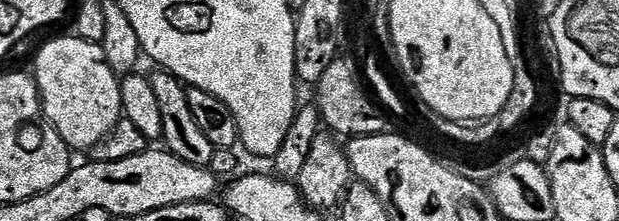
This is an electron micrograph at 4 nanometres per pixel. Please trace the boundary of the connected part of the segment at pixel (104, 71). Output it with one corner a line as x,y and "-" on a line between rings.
77,37
54,39
39,49
32,75
42,97
46,118
58,130
66,146
75,152
89,152
97,147
123,118
120,101
122,84
97,43

